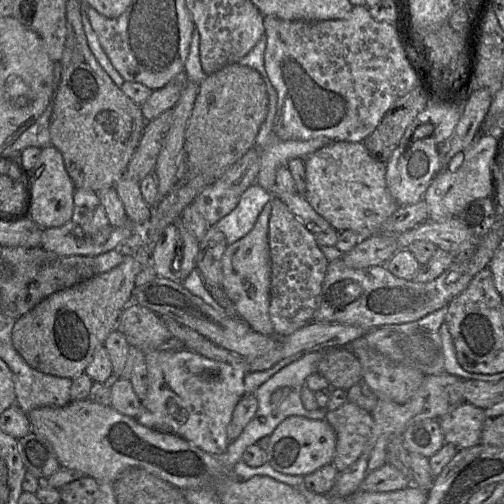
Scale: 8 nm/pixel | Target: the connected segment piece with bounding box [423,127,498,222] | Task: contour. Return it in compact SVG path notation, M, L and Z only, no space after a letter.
M480 127L479 135L473 141L473 143L469 147L467 147L465 150L457 153L447 164L444 164L442 169L438 172L438 174L432 180L430 186L427 188L427 190L423 196L423 199L425 200L425 202L428 205L429 217L428 217L427 221L443 222L450 218L455 218L466 207L466 205L468 205L472 201L481 199L481 198L487 198L487 197L494 196L494 194L497 192L497 182L495 179L495 173L496 173L495 172L495 156L496 156L497 144L498 144L498 141L497 141L496 136L493 136L491 134L481 134L481 127Z

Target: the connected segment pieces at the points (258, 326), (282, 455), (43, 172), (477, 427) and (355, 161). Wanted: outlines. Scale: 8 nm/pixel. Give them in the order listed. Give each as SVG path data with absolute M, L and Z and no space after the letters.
M271 201L260 212L252 230L227 245L222 259L222 289L232 302L234 316L245 321L251 329L263 335L276 336L269 316L271 259L268 241L269 219L272 210Z
M289 416L269 437L267 463L283 474L306 476L332 463L335 455L336 434L325 419L312 420L301 416Z
M54 146L42 148L31 170L32 206L30 219L42 229L61 227L71 221L74 209L75 186L69 177L61 152Z
M461 403L438 420L445 443L458 449L474 446L480 442L484 409L469 403Z
M332 141L304 158L306 173L305 199L338 232L352 230L361 239L380 234L388 218L399 208L389 192L386 163L375 160L362 142Z

